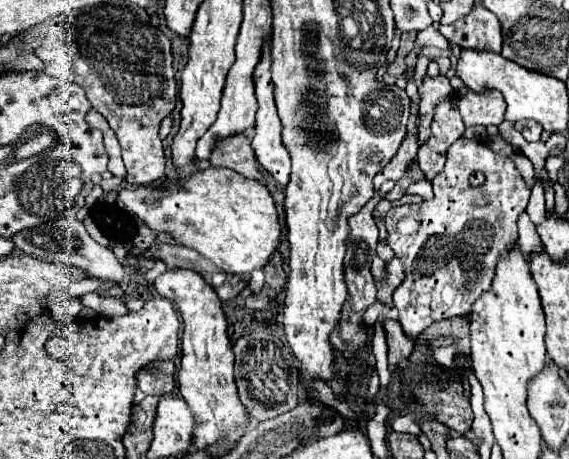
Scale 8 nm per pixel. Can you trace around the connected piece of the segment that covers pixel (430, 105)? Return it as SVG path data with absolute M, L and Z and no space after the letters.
M426 77L424 85L420 87L422 103L420 103L420 141L424 143L428 139L428 125L432 123L432 113L436 101L442 101L444 97L452 97L454 89L448 81L448 77Z

